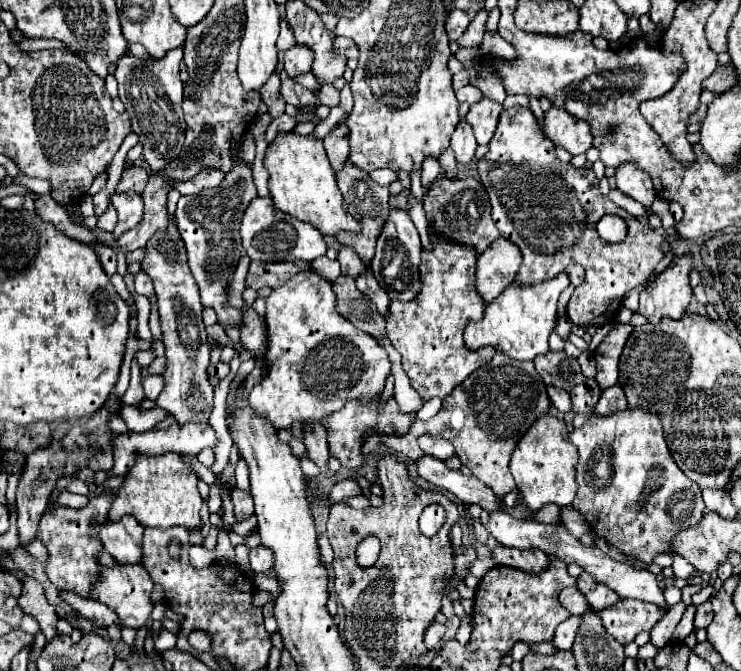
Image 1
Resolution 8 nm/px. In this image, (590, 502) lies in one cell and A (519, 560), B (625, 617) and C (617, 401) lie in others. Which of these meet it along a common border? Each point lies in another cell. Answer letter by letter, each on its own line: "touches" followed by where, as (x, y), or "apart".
A: apart
B: apart
C: touches (610, 412)

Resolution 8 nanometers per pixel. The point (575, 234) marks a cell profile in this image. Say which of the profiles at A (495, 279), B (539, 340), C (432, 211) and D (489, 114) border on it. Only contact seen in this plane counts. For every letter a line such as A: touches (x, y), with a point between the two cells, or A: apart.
A: touches (519, 250)
B: touches (540, 281)
C: touches (490, 206)
D: touches (495, 127)

